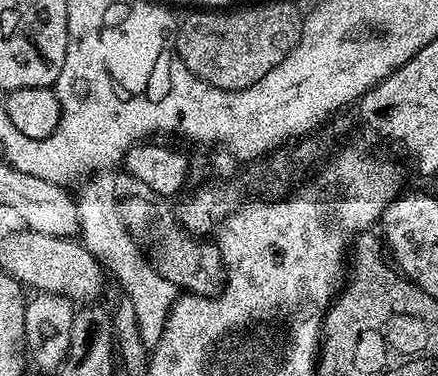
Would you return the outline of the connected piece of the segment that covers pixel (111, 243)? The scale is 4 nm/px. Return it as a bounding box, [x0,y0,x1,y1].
[76,187,178,336]

